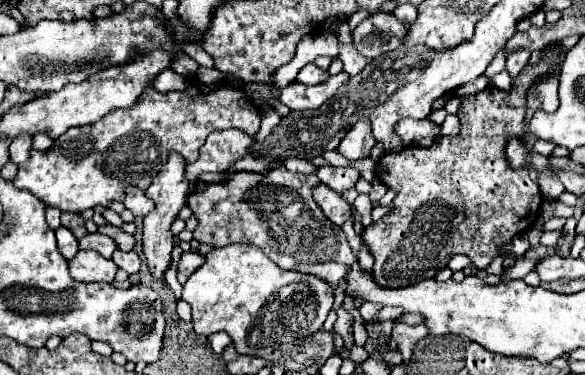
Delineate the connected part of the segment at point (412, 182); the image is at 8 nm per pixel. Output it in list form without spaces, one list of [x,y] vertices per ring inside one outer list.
[[[555,45],[545,47],[543,61],[535,67],[525,67],[517,79],[513,79],[511,93],[499,91],[495,85],[463,99],[457,113],[461,121],[461,131],[455,137],[443,137],[433,147],[405,147],[399,153],[385,153],[377,163],[377,177],[383,185],[397,191],[393,199],[393,209],[377,223],[363,229],[363,241],[375,257],[373,277],[383,287],[407,287],[419,279],[435,277],[455,253],[465,253],[471,257],[475,267],[485,269],[499,253],[501,247],[511,241],[517,233],[529,229],[539,215],[541,191],[531,181],[529,171],[513,171],[507,161],[503,147],[509,137],[523,137],[525,133],[525,95],[531,83],[547,75],[551,67],[559,61],[559,49]]]

